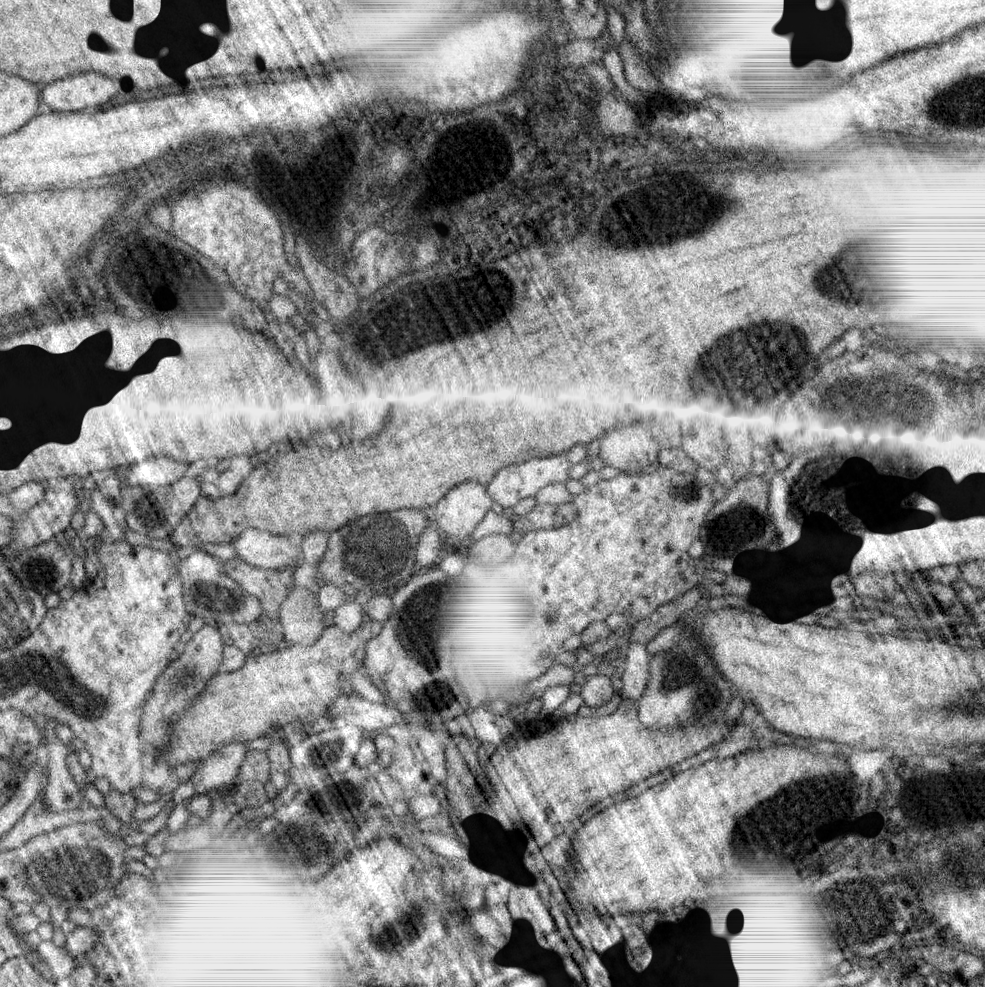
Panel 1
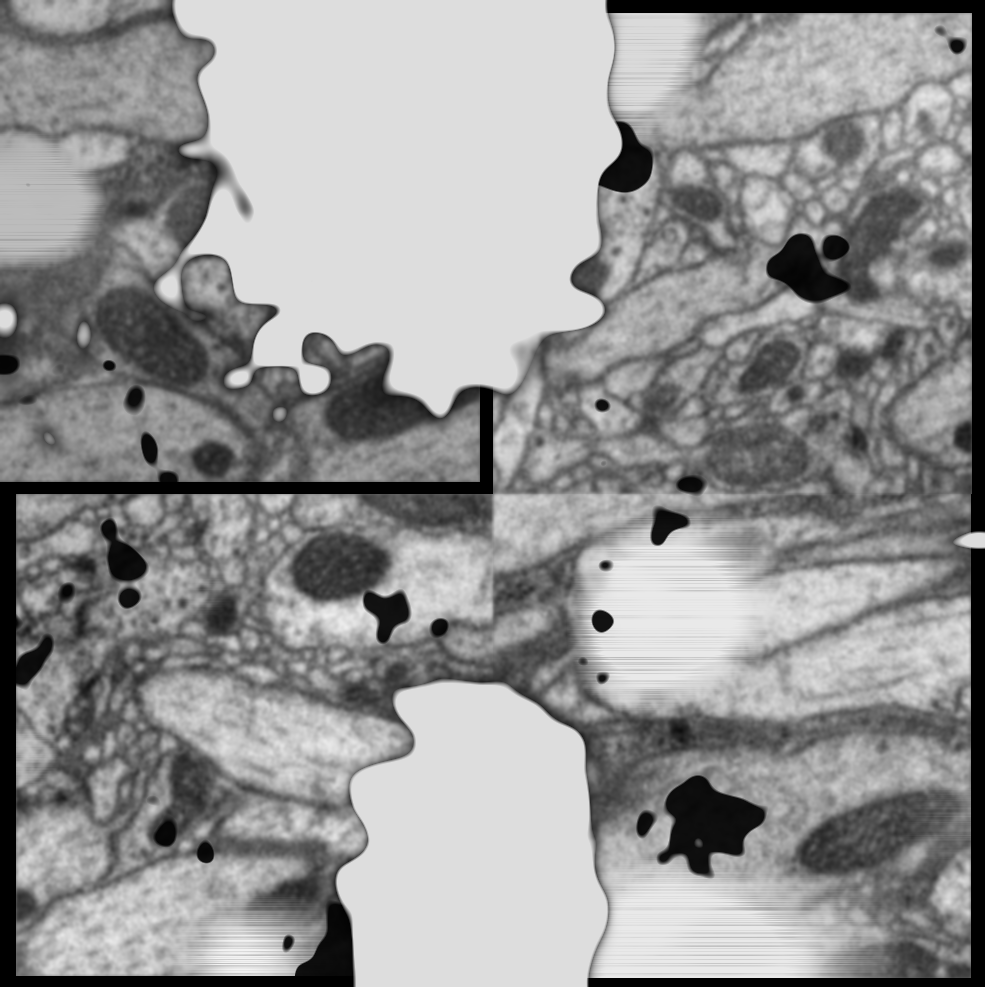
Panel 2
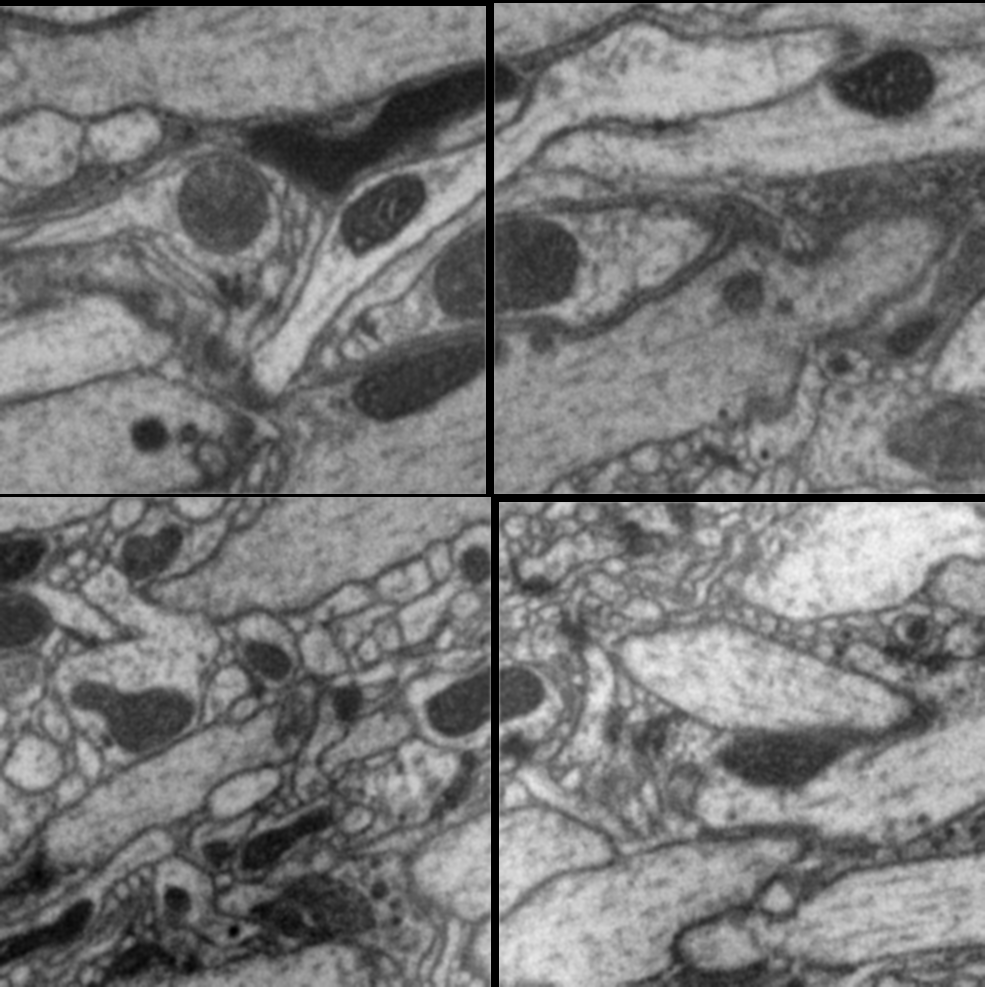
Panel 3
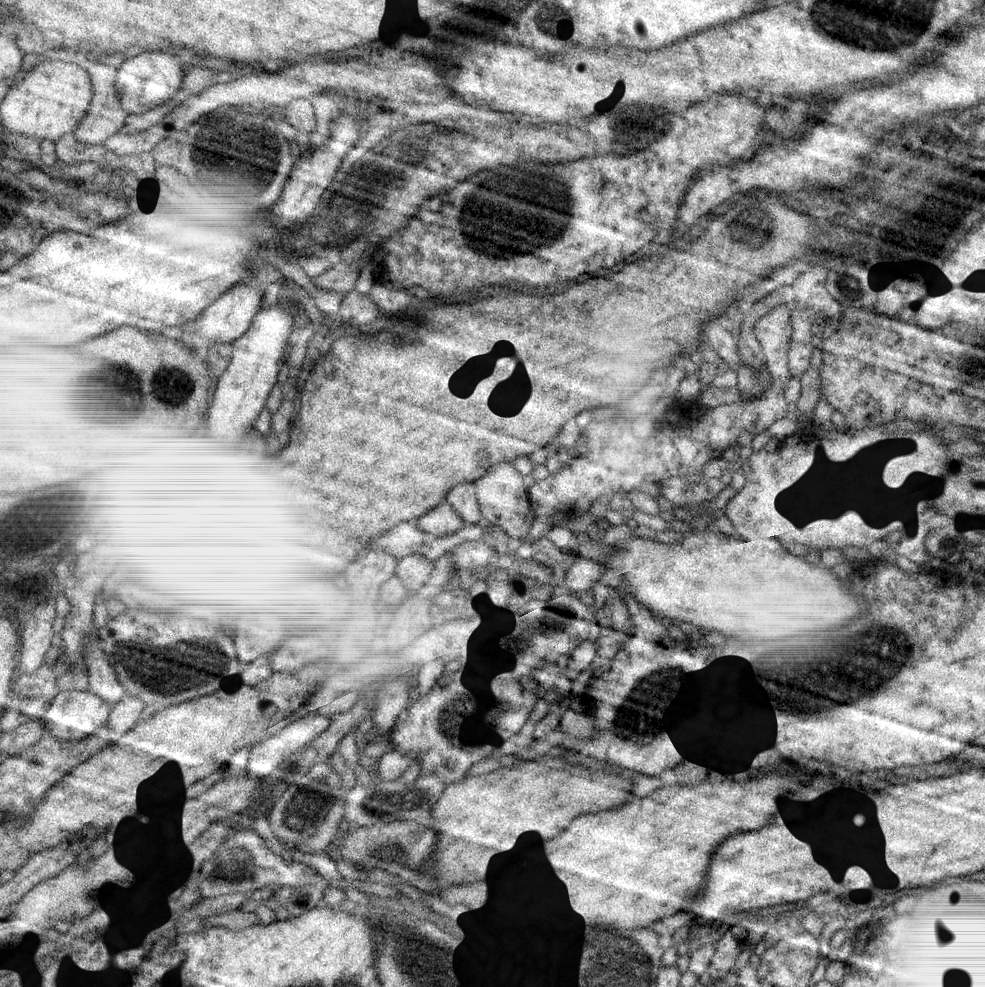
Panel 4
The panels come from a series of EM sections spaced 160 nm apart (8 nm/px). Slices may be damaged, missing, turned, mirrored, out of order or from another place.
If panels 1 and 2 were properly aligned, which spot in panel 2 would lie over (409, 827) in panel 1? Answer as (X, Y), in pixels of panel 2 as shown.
(868, 425)

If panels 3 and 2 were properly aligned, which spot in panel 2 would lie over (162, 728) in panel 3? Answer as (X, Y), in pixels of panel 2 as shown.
(606, 275)

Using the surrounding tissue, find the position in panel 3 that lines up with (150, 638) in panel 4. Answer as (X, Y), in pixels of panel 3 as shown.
(121, 682)

